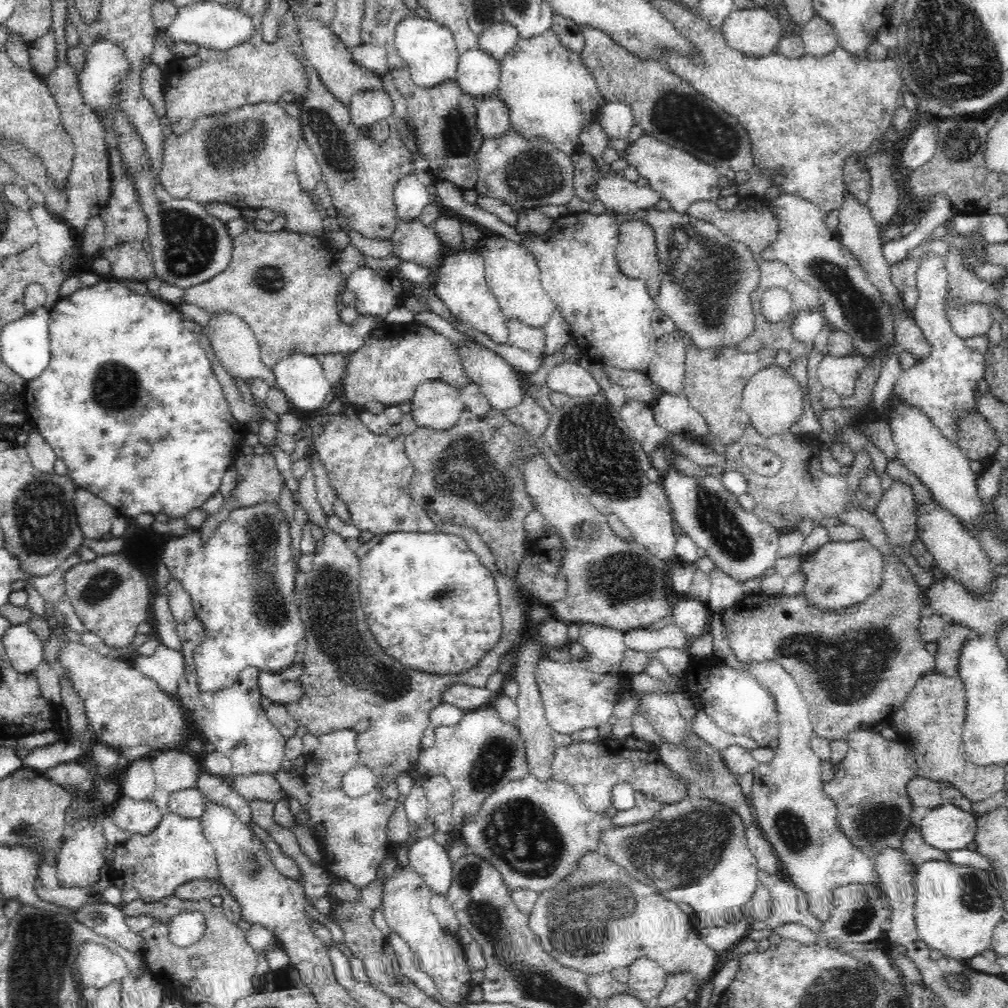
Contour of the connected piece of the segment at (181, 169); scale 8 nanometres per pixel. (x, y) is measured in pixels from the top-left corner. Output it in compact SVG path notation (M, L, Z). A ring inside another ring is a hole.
M282 102L278 104L248 104L226 114L200 116L194 126L176 136L170 134L162 144L162 168L160 182L170 196L178 200L192 200L198 204L208 202L228 202L240 210L258 210L270 208L274 216L286 220L286 230L308 236L324 236L322 218L318 216L318 206L312 202L312 196L300 188L296 172L296 150L304 140L300 116L290 116Z

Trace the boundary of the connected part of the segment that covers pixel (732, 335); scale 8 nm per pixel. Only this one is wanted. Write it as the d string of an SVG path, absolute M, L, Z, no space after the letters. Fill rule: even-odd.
M648 208L646 224L654 230L662 270L660 294L654 298L658 310L676 324L680 336L690 336L702 350L738 346L754 332L754 292L760 286L760 266L754 252L730 240L714 224L680 212L654 212Z

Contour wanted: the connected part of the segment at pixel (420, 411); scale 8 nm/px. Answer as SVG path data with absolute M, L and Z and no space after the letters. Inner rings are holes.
M424 382L418 386L416 396L412 398L412 414L418 428L448 430L454 428L462 410L466 408L460 400L460 394L454 386L444 382Z

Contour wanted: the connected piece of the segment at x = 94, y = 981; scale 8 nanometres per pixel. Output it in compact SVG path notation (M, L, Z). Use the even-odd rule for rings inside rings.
M82 942L78 948L78 960L76 960L76 974L78 982L84 988L104 988L114 982L122 984L128 976L140 978L140 974L134 974L126 960L120 958L110 948L96 944L96 942Z

